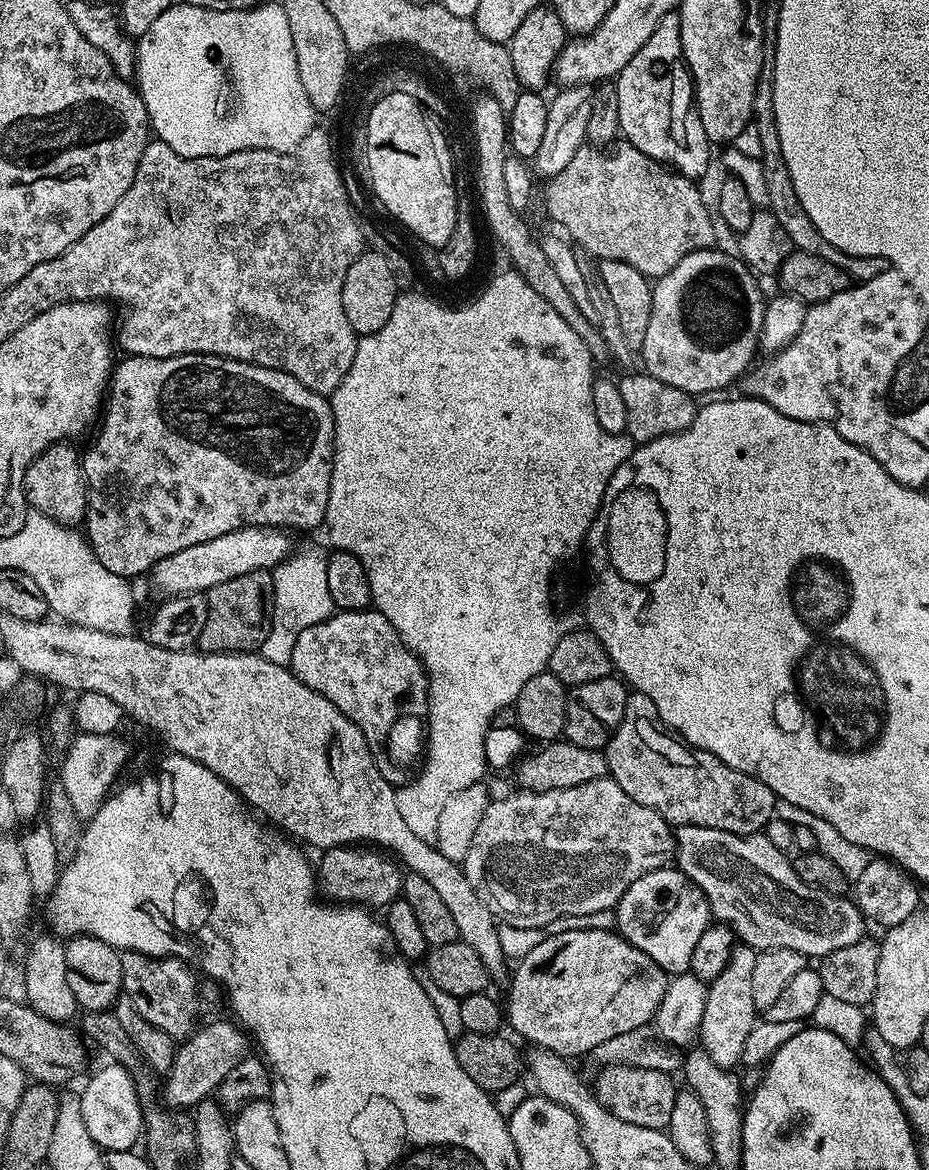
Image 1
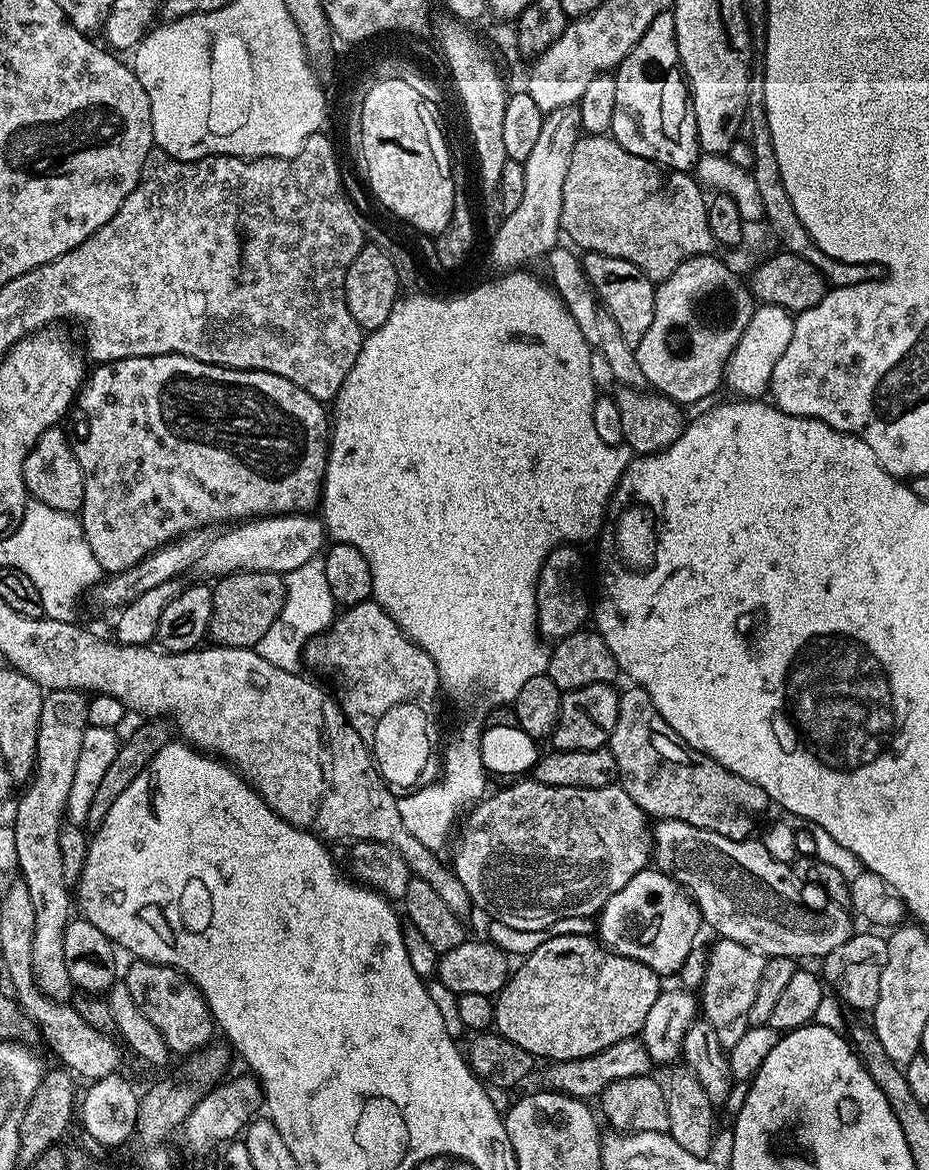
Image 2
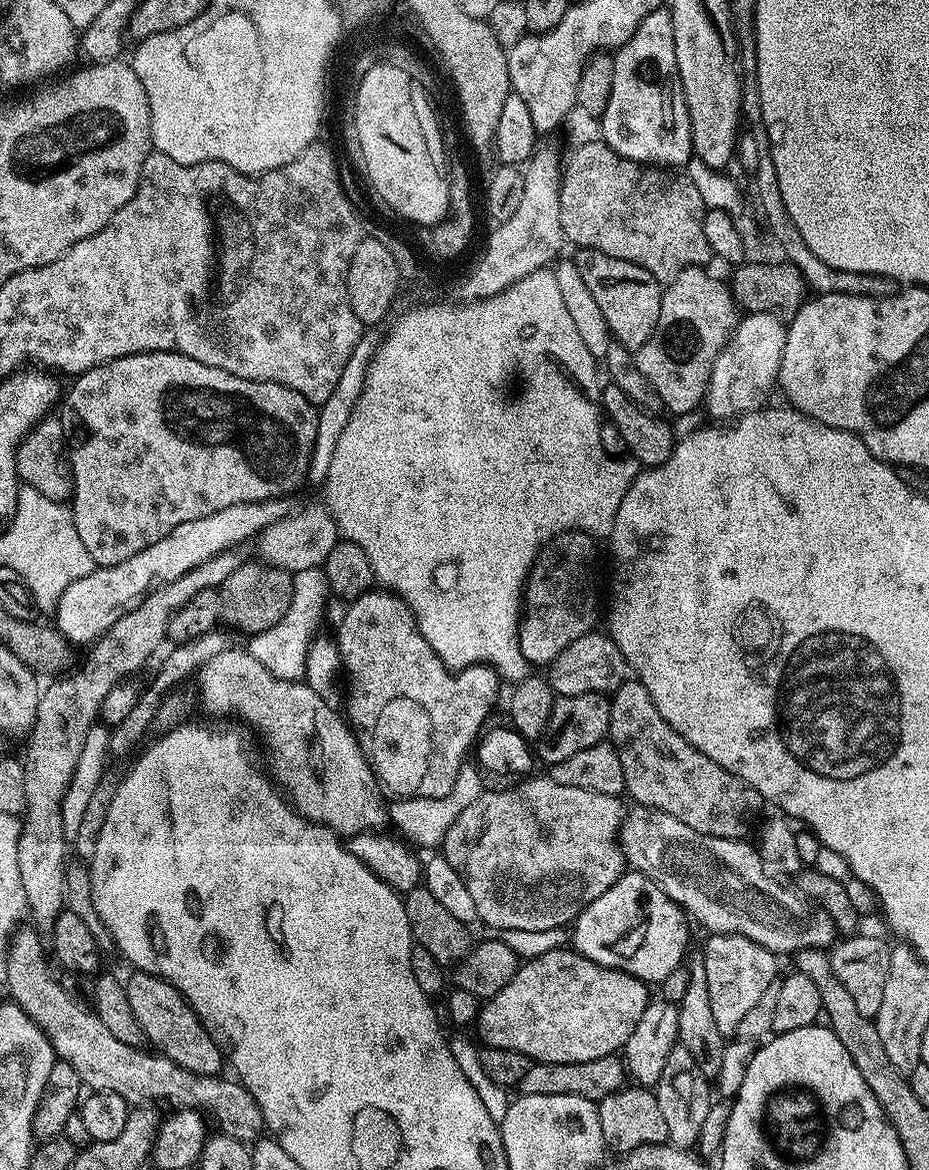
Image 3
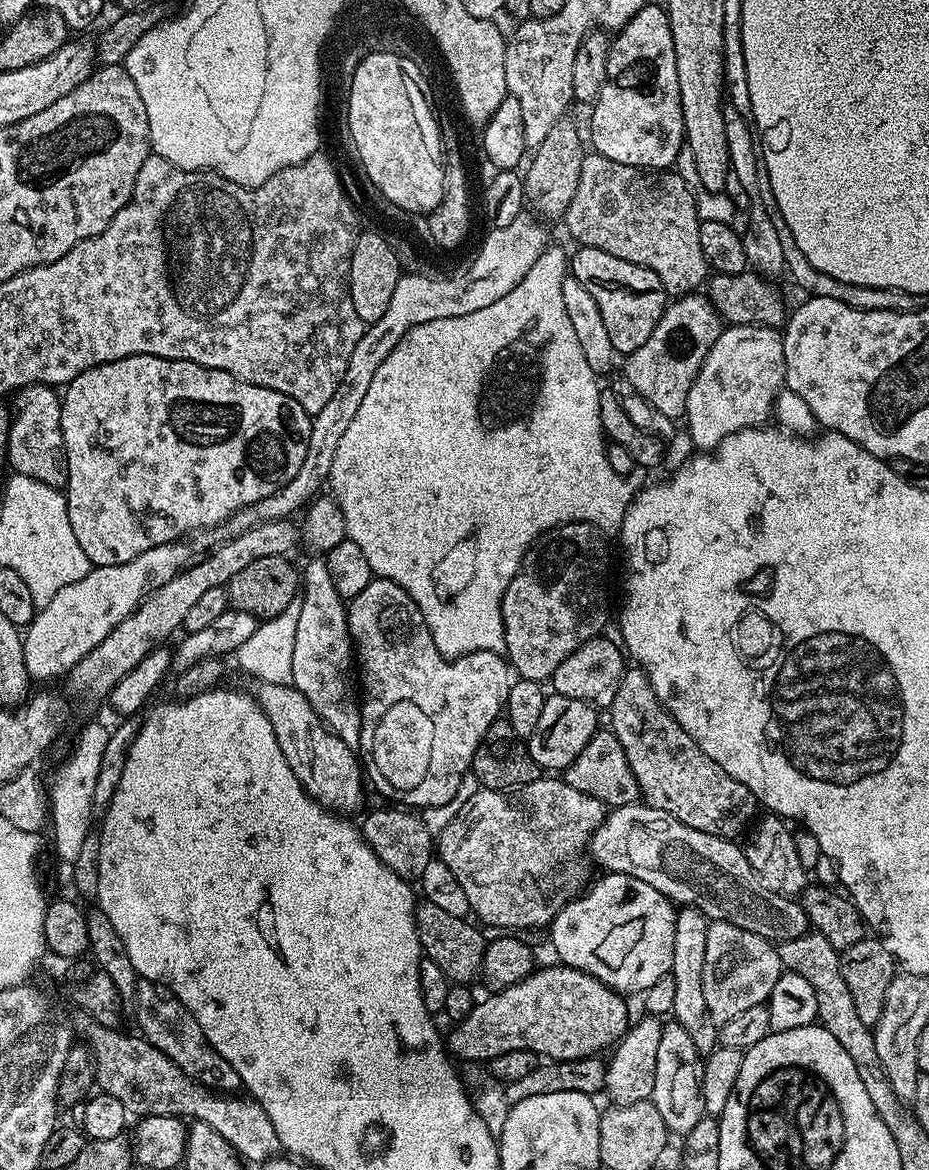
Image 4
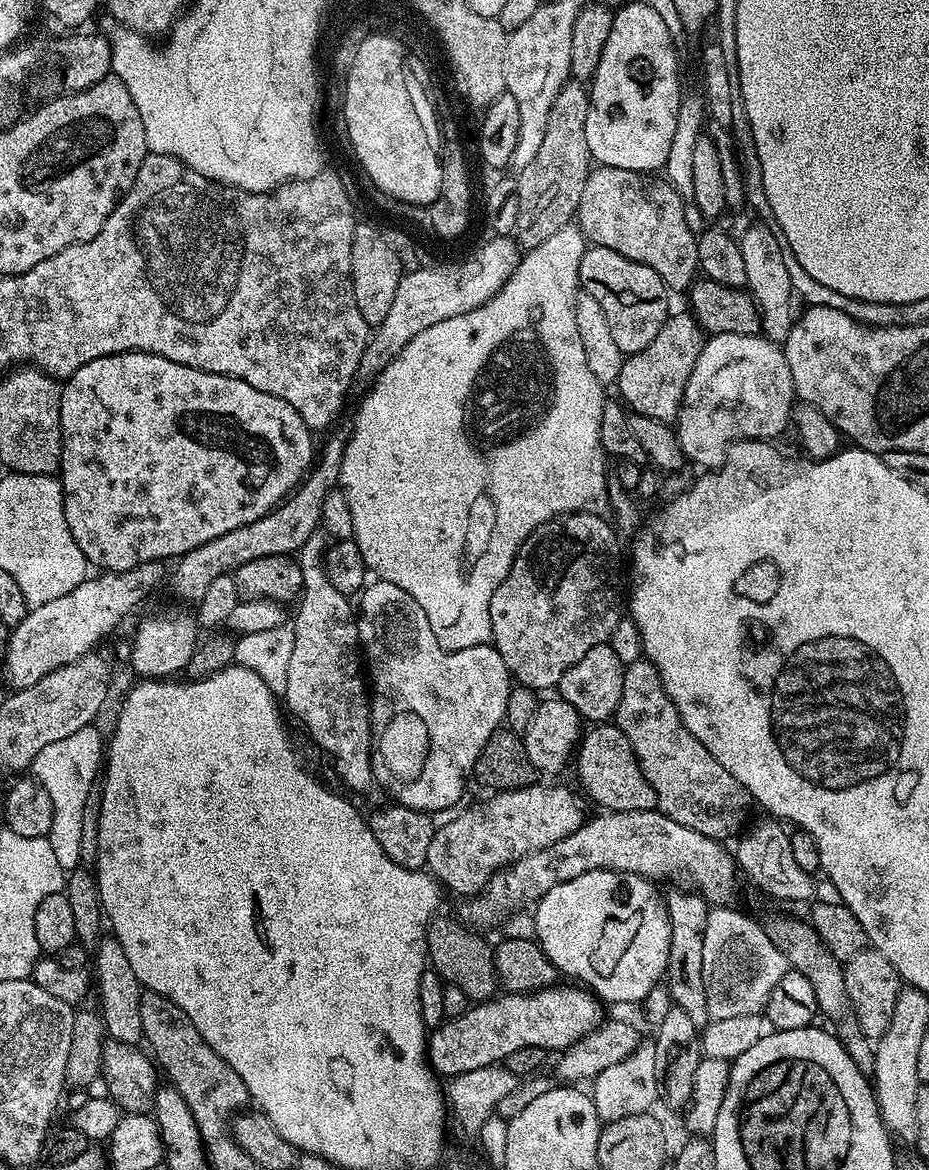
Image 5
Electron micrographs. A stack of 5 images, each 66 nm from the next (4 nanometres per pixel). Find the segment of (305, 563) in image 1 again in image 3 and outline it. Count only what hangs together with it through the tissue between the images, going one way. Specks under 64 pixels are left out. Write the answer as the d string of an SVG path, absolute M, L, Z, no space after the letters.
M311 568L292 573L292 597L290 606L282 618L270 630L257 632L246 644L246 651L258 662L274 674L279 680L295 680L298 674L303 673L305 654L308 645L317 635L316 627L320 624L320 615L324 612L324 603L330 600L328 584L324 580L324 573L320 568Z

